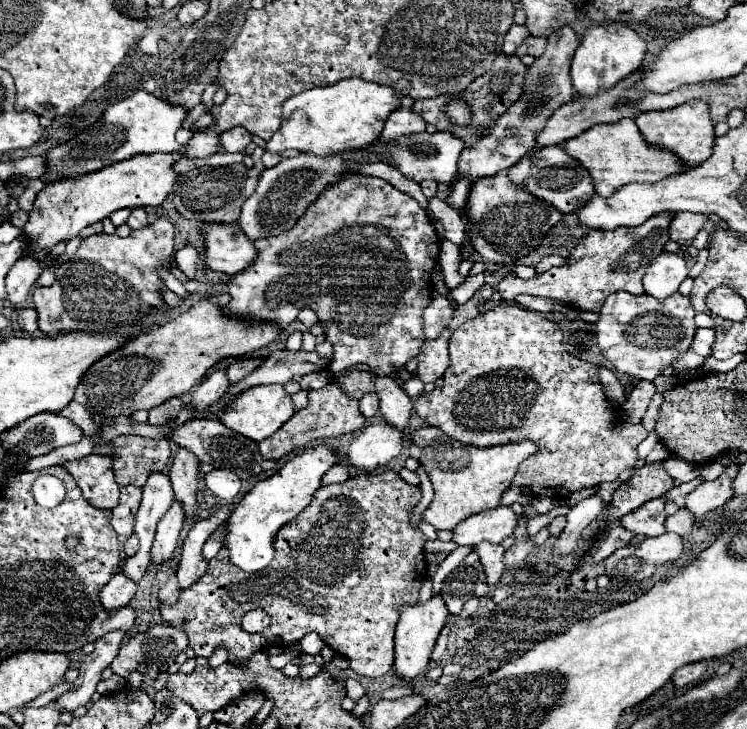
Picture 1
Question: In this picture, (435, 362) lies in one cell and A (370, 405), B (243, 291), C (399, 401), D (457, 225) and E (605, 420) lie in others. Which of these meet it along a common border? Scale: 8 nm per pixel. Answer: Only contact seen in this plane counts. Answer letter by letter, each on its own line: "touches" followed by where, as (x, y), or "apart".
A: apart
B: touches (420, 349)
C: apart
D: apart
E: touches (448, 355)

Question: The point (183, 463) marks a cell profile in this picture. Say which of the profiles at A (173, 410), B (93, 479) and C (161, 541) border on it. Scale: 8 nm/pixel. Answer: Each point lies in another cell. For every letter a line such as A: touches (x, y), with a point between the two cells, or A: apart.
A: apart
B: apart
C: touches (182, 507)

